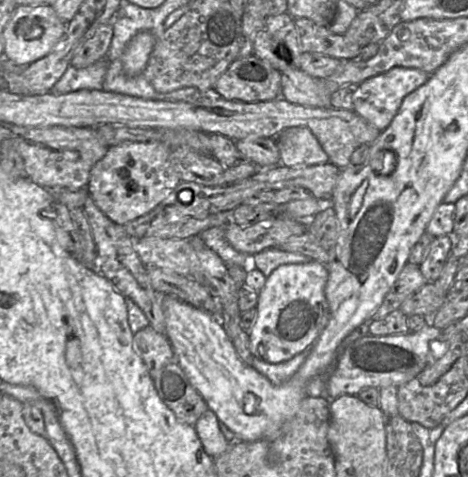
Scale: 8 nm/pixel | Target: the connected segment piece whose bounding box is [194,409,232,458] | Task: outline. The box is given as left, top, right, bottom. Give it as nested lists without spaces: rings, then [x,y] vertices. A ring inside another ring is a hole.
[[[207,409],[194,424],[194,428],[202,443],[204,451],[215,458],[226,452],[232,445],[225,439],[219,428],[219,420],[216,414]]]

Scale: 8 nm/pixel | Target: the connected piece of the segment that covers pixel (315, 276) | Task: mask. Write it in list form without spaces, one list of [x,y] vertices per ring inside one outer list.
[[[310,261],[277,267],[258,292],[257,318],[249,334],[251,354],[265,362],[280,363],[308,352],[325,328],[329,307],[325,295],[328,270]]]

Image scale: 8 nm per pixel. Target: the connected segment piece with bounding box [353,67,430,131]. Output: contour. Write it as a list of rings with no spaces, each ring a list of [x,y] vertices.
[[[395,67],[389,71],[371,77],[359,84],[353,95],[353,112],[372,124],[378,130],[386,129],[395,117],[403,99],[423,85],[430,73],[419,69]]]

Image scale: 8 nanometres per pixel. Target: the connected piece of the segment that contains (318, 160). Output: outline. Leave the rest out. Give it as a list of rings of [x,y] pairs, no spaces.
[[[287,128],[274,140],[280,164],[285,167],[315,166],[329,162],[327,154],[308,128]]]

